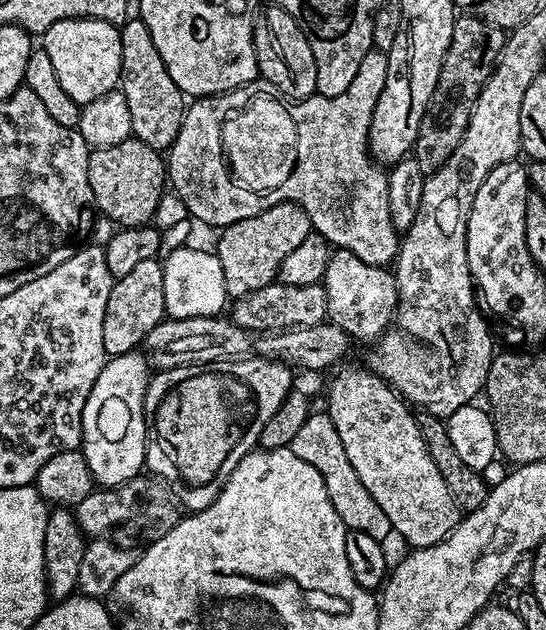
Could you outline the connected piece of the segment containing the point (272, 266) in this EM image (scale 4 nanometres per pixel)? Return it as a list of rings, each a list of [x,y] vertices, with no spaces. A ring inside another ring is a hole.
[[[283,202],[271,206],[255,217],[245,218],[220,229],[215,245],[215,251],[219,258],[219,266],[223,266],[223,278],[225,279],[225,295],[229,298],[246,296],[263,286],[274,283],[278,279],[283,258],[307,238],[307,234],[313,231],[311,218],[297,204]]]

